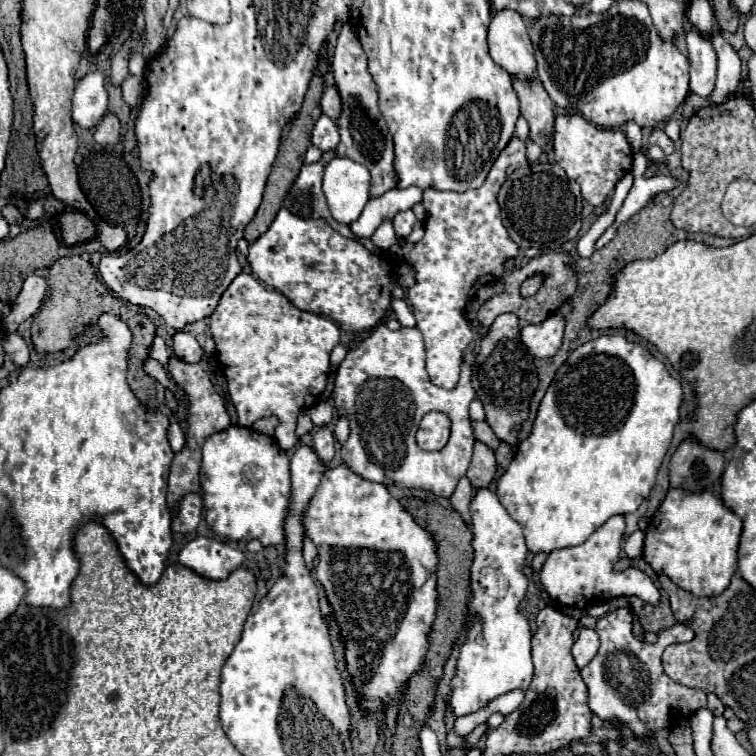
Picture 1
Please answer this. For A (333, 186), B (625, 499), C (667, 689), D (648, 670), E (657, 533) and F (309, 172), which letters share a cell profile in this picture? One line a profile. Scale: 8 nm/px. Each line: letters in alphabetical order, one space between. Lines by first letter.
A
B
C D
E
F

